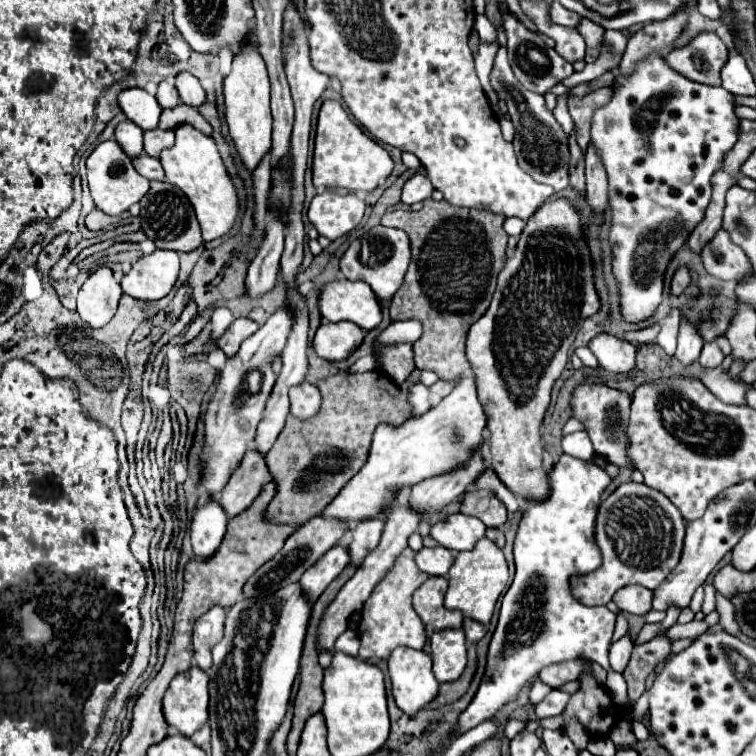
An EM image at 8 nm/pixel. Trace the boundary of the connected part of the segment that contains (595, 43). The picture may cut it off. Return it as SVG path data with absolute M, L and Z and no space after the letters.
M582 19L580 25L576 27L580 31L580 35L584 37L586 41L586 54L584 61L591 63L596 60L600 49L602 49L602 41L604 41L604 29L588 19Z

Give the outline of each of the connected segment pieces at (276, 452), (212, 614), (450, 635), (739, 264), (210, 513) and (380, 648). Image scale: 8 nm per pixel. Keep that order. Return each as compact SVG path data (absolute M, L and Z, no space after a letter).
M380 371L354 375L336 373L320 379L320 413L308 421L288 415L280 437L266 455L266 465L272 477L276 477L278 491L264 517L276 523L306 523L316 517L316 513L322 513L340 489L362 469L376 425L402 425L402 421L410 417L412 407L406 399L410 383L412 381L404 381L402 387L396 387Z
M212 607L208 613L204 613L196 625L194 625L194 635L192 635L192 641L194 641L194 659L196 659L196 665L202 669L202 671L208 671L210 665L212 665L212 647L216 643L220 643L222 639L222 631L224 631L224 619L226 619L226 613L222 607Z
M462 629L434 631L430 637L434 675L438 683L456 681L466 667L466 641Z
M718 231L716 237L704 247L702 261L710 275L732 285L736 285L740 277L748 277L748 273L754 273L752 263L748 261L744 251L730 241L726 231Z
M214 499L206 501L196 509L190 535L192 535L192 549L198 559L206 561L216 553L216 549L224 539L226 523L228 523L228 517L220 507L220 503Z
M406 547L394 561L394 565L388 569L386 577L374 587L370 593L368 601L364 603L362 609L362 621L358 625L358 637L360 637L360 659L386 659L388 653L400 645L412 647L412 649L422 649L426 643L426 633L424 633L424 623L420 617L416 617L416 611L412 609L412 593L418 589L424 581L428 579L426 573L422 573L416 563L414 563L414 551Z

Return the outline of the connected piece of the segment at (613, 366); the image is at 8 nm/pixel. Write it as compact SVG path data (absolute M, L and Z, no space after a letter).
M602 333L590 341L590 351L598 357L600 367L612 373L630 373L636 365L636 347L622 337Z

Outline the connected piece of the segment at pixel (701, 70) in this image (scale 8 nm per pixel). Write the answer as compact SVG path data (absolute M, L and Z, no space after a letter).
M698 33L688 45L672 49L666 57L668 65L684 77L704 83L720 85L720 69L728 61L728 49L716 33Z

